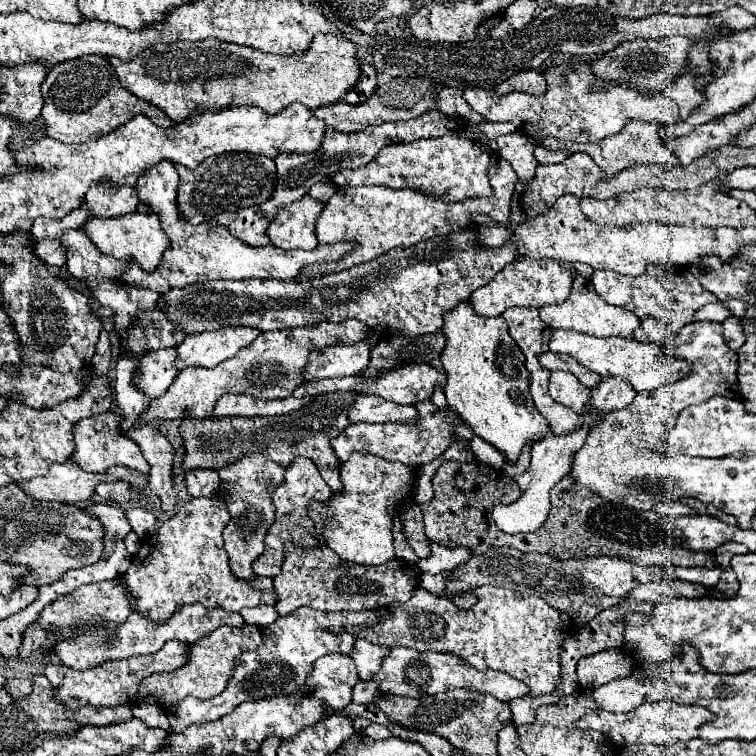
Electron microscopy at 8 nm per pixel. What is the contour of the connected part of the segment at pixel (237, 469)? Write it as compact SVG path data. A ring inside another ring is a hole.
M257 452L253 456L243 456L235 464L227 464L225 468L219 470L219 490L217 494L227 500L231 522L223 530L223 540L225 540L225 550L229 554L229 566L231 572L241 578L241 580L255 580L253 572L253 562L263 554L263 540L269 530L269 526L275 520L275 508L271 494L277 486L285 482L285 468L281 464L273 464L269 456Z

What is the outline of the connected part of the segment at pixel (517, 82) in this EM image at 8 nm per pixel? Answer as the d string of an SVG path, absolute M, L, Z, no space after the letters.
M527 70L527 72L519 72L515 76L511 76L509 80L501 82L495 92L497 94L507 94L507 92L527 92L533 96L543 96L547 92L547 82L543 78L543 74L539 70Z

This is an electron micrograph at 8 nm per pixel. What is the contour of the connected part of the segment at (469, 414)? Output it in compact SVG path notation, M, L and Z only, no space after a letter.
M463 302L455 310L445 314L443 332L447 338L445 350L441 354L441 366L447 372L447 382L443 386L443 392L447 396L449 408L457 412L459 418L479 438L499 448L499 452L505 456L505 464L515 464L525 444L535 444L551 434L549 422L537 412L533 398L529 396L529 370L525 368L525 356L521 348L509 336L503 316L497 316L497 318L477 316L469 302Z

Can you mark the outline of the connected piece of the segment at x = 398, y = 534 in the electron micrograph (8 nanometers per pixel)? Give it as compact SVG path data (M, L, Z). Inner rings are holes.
M397 514L393 516L393 522L395 522L395 528L393 528L393 538L395 538L395 556L399 560L405 560L409 564L417 564L417 554L411 550L411 546L407 544L403 532L401 532L401 518L397 518Z

